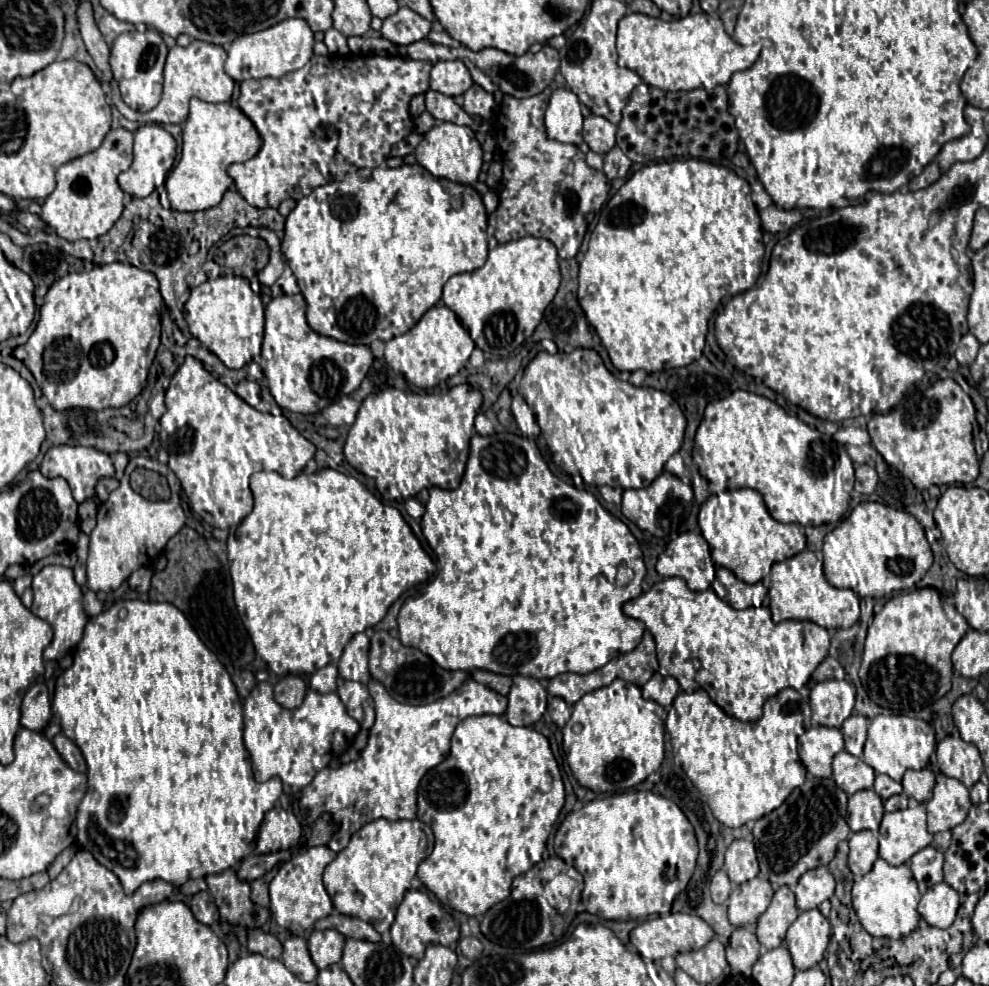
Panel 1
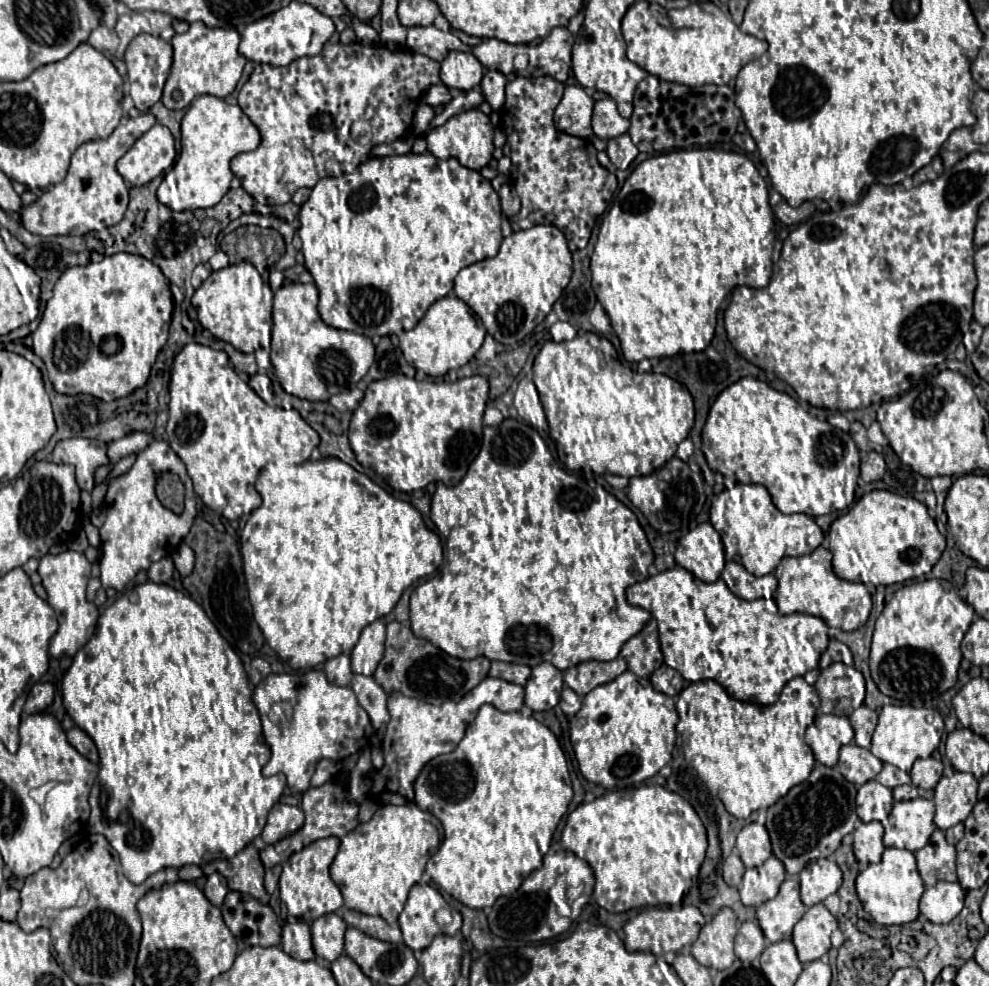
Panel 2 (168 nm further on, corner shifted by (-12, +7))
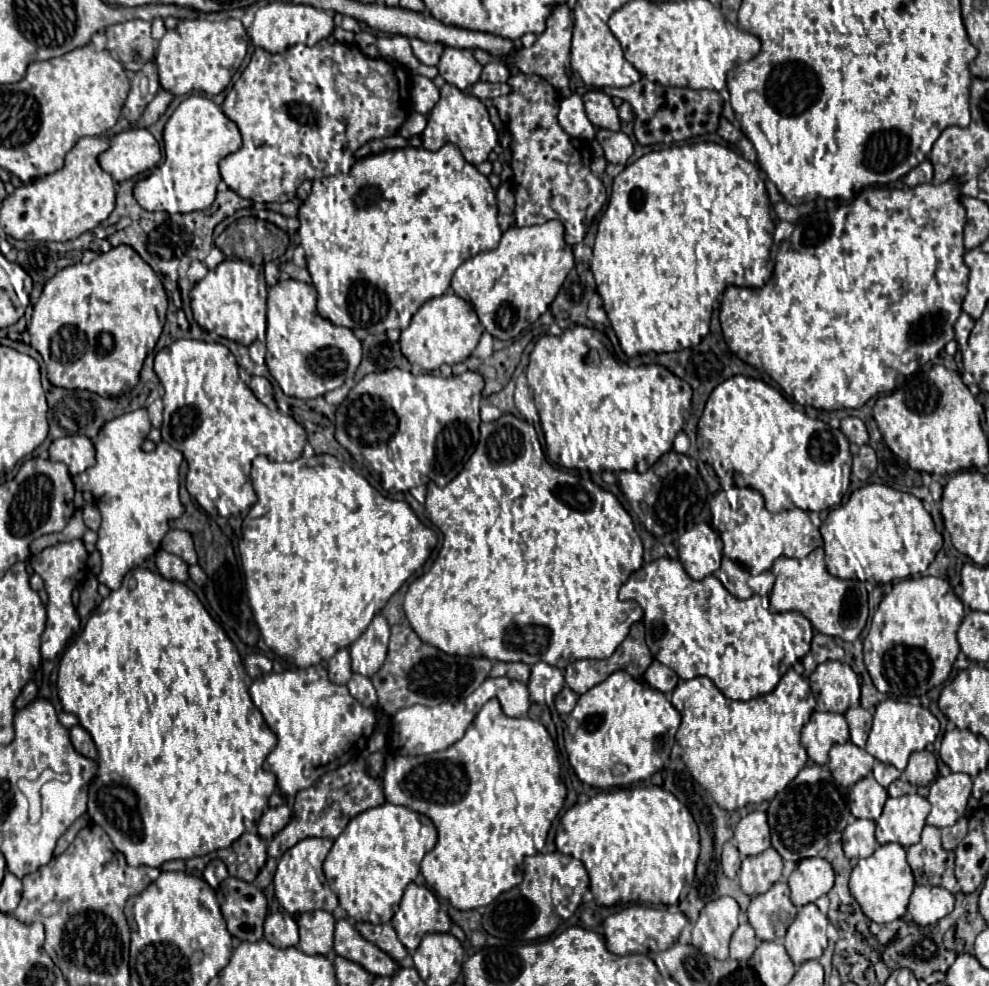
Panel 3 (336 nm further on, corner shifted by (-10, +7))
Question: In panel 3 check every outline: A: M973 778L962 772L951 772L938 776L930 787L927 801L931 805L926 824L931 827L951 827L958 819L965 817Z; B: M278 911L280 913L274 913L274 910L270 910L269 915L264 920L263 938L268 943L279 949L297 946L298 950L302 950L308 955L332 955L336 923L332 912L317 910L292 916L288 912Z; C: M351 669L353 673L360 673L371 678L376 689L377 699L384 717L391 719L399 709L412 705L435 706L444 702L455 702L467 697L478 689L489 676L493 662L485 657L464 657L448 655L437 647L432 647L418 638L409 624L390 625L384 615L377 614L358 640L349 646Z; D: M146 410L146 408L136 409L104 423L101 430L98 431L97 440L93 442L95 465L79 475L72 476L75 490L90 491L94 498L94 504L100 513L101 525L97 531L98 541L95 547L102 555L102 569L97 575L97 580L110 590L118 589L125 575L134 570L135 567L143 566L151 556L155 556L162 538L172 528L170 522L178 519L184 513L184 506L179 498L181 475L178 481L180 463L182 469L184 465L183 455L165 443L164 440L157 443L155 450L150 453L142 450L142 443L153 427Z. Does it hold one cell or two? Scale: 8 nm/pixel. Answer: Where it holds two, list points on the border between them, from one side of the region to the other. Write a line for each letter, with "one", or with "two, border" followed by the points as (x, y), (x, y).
A: one
B: two, border (295, 916), (298, 934), (297, 945)
C: two, border (391, 626), (386, 656), (381, 667), (371, 678)
D: one

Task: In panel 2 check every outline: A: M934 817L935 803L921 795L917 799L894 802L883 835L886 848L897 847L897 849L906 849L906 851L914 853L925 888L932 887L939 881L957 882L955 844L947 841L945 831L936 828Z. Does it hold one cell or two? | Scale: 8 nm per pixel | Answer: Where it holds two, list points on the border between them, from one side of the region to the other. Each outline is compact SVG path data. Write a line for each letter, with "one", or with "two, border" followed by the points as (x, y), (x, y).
A: two, border (937, 828), (929, 836), (926, 844), (914, 853)

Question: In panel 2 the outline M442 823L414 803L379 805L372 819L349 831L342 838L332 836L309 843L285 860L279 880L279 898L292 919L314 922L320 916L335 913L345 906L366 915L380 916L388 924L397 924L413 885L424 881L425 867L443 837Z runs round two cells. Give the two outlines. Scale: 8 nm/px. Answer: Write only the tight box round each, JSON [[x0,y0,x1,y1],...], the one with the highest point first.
[[330,803,443,924],[279,836,344,922]]

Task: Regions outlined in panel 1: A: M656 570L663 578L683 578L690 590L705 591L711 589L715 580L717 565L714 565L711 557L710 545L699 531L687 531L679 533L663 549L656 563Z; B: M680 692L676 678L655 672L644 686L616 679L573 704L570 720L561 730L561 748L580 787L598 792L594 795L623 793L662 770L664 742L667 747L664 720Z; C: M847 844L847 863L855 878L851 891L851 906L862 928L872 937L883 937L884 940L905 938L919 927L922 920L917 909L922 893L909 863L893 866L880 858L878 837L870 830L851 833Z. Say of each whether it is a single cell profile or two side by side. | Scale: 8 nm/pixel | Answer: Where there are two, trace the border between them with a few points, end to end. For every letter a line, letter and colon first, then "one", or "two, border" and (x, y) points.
A: one
B: two, border (641, 687), (641, 694), (645, 698), (657, 701), (667, 709)
C: two, border (879, 857), (867, 872), (855, 878)

